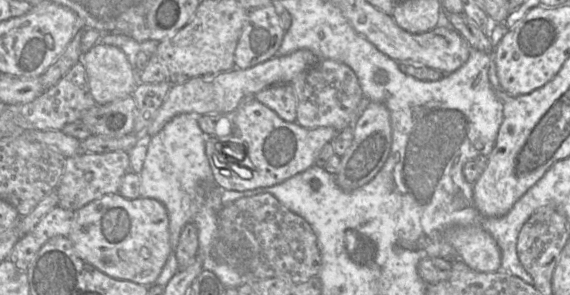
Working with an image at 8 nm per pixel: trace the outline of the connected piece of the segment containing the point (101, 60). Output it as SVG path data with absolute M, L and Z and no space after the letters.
M96 44L82 55L81 61L96 104L132 96L139 83L136 69L116 46Z

